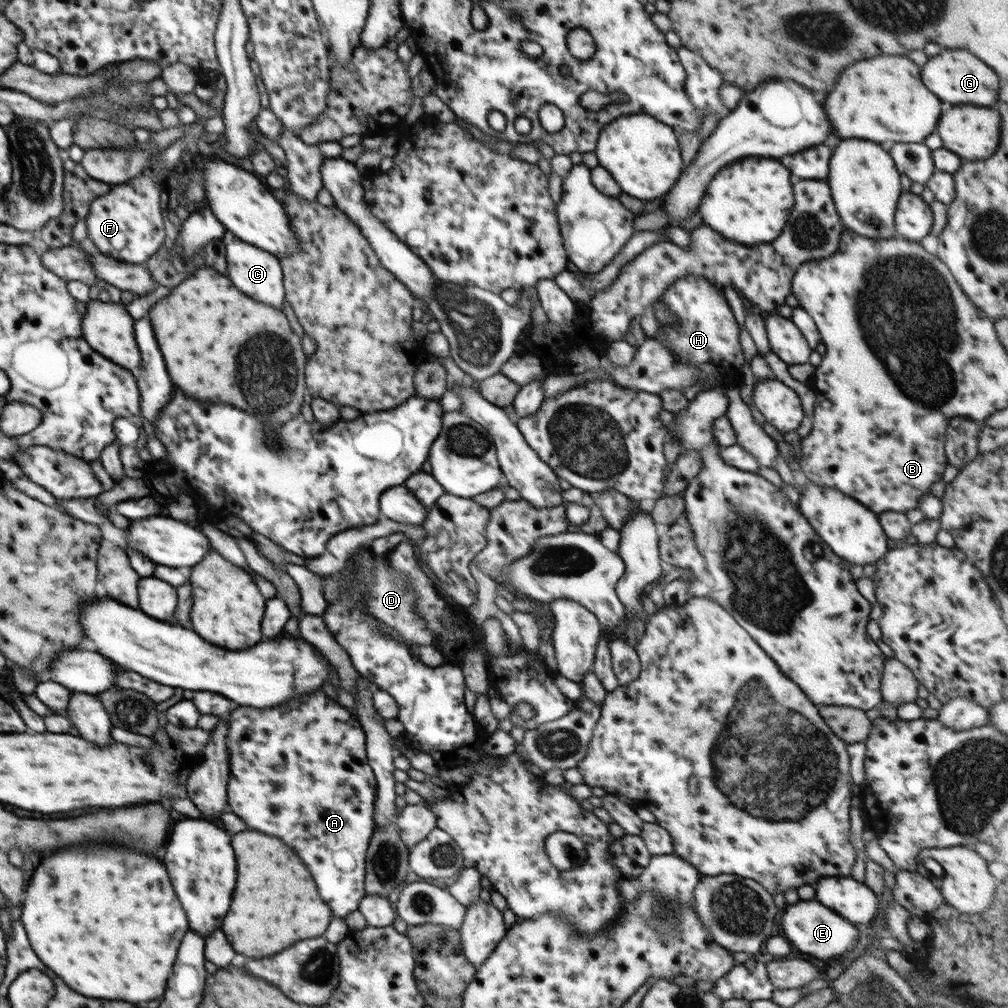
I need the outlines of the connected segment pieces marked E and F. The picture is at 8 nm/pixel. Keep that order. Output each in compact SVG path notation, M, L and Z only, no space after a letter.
M815 898L810 900L800 899L795 904L787 904L782 914L782 932L785 939L795 949L795 952L806 953L816 957L822 964L836 956L842 956L852 951L860 935L859 926L842 918L835 910L824 906Z
M141 173L124 184L96 197L86 216L87 240L95 251L112 259L144 265L162 247L165 227L161 209L161 190L152 174Z

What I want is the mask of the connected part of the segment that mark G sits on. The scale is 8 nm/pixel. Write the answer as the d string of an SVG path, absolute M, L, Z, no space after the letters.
M944 50L942 54L930 58L922 66L922 82L930 92L934 92L940 100L950 104L978 104L978 106L992 106L998 98L998 76L994 70L986 68L982 60L966 50Z

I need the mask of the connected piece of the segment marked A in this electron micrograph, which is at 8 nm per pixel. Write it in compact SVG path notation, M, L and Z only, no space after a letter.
M324 691L310 692L310 696L300 696L294 700L286 700L286 704L280 704L278 708L257 709L246 706L235 706L230 712L228 719L228 733L226 733L226 744L229 760L229 781L227 784L227 806L228 810L237 814L250 828L278 836L284 844L287 844L308 866L318 892L322 900L330 906L334 917L346 918L348 914L359 910L359 904L365 894L365 862L366 853L374 835L375 826L375 800L377 800L377 782L375 774L370 768L367 760L367 746L365 743L365 733L361 728L358 718L350 714L346 708L329 698Z

